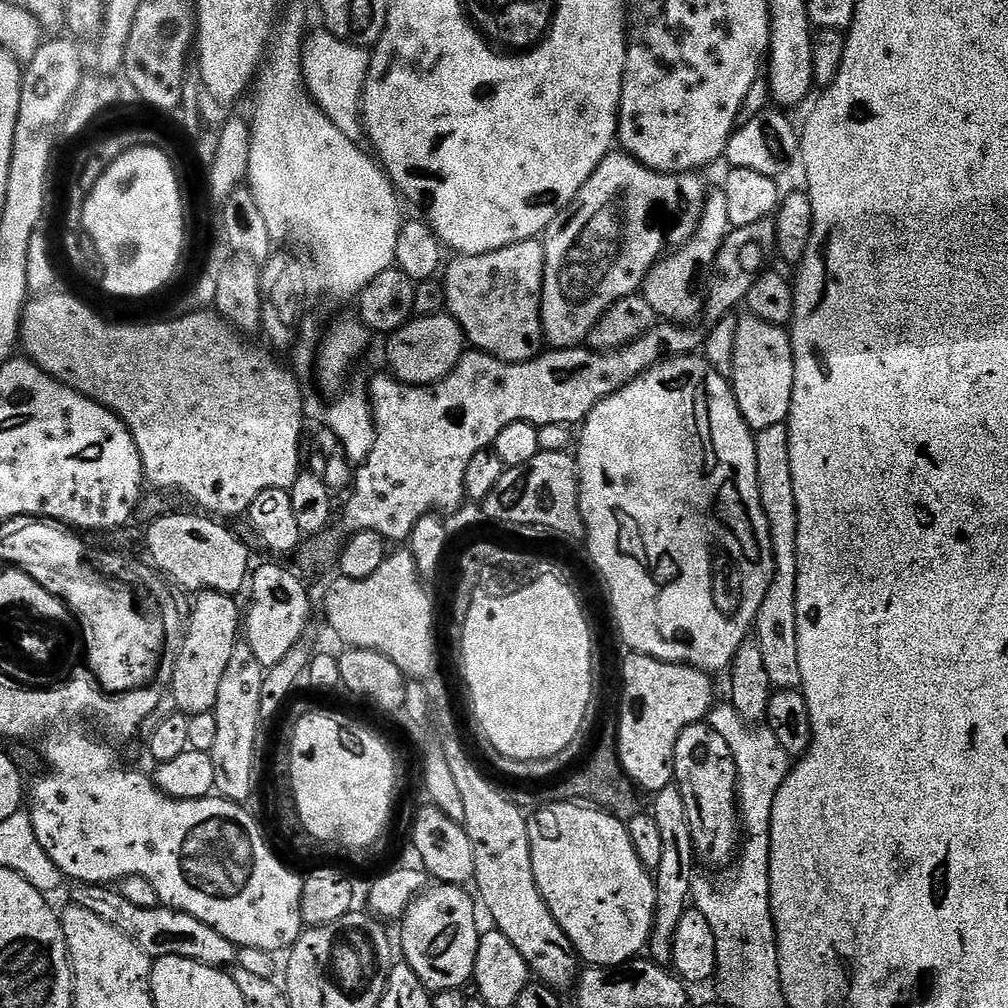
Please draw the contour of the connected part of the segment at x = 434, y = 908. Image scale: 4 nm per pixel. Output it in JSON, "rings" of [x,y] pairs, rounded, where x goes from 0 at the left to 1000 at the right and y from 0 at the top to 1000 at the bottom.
{"rings":[[[433,877],[418,885],[401,904],[395,917],[397,920],[397,940],[401,943],[400,955],[406,956],[411,962],[411,966],[415,966],[415,970],[422,980],[430,985],[447,980],[459,981],[460,975],[465,975],[468,972],[477,926],[477,922],[472,921],[472,901],[474,905],[473,894],[463,880],[454,877]]]}

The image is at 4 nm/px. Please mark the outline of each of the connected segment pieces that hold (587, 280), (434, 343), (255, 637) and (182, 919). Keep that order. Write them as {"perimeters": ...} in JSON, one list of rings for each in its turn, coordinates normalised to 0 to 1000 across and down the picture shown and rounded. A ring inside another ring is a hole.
{"perimeters":[[[[618,149],[604,151],[601,158],[593,165],[593,169],[589,169],[589,173],[585,173],[581,185],[577,185],[577,188],[573,188],[567,203],[556,209],[554,216],[550,216],[550,220],[546,220],[543,230],[539,231],[538,234],[540,251],[542,252],[542,264],[540,265],[540,291],[536,297],[536,314],[540,324],[540,336],[549,346],[570,345],[578,342],[583,336],[585,327],[593,319],[593,315],[597,315],[597,312],[601,312],[601,308],[605,308],[605,304],[609,304],[609,300],[613,300],[622,294],[632,293],[638,287],[639,277],[643,275],[644,268],[657,257],[660,251],[670,250],[689,232],[690,226],[694,223],[694,216],[698,207],[698,195],[700,193],[698,179],[694,175],[697,174],[690,171],[673,171],[670,173],[666,171],[650,171],[641,165],[637,165]]],[[[443,312],[436,313],[413,313],[399,322],[393,329],[384,334],[385,337],[385,365],[384,368],[400,381],[412,381],[420,383],[430,381],[438,375],[442,375],[450,367],[450,363],[462,348],[460,328],[456,326],[456,320]]],[[[262,560],[248,571],[250,596],[244,599],[244,610],[240,615],[240,631],[252,647],[252,653],[262,664],[271,663],[287,645],[298,635],[303,634],[306,623],[306,610],[310,599],[306,596],[306,587],[302,579],[290,567],[285,567],[278,560]]],[[[72,876],[70,896],[81,899],[81,903],[89,903],[89,907],[97,907],[101,915],[109,915],[137,942],[141,942],[147,948],[160,952],[168,948],[169,950],[188,950],[192,954],[200,954],[209,960],[225,961],[233,957],[236,952],[236,938],[228,935],[228,931],[220,931],[216,923],[204,919],[204,915],[196,915],[184,905],[178,905],[175,901],[160,899],[158,901],[142,901],[133,899],[126,891],[121,891],[121,887],[114,880],[106,877],[81,877]]]]}

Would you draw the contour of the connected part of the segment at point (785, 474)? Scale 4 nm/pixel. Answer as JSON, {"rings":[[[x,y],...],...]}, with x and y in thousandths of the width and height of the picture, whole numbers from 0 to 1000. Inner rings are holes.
{"rings":[[[781,420],[764,423],[760,427],[749,430],[749,434],[754,497],[762,515],[762,525],[766,531],[766,549],[768,550],[770,564],[768,565],[768,573],[764,577],[764,585],[760,585],[760,593],[750,610],[748,635],[754,642],[756,656],[759,657],[765,682],[770,685],[790,685],[794,681],[792,641],[790,637],[790,531],[792,530],[792,510],[788,498],[788,480],[784,470]]]}

